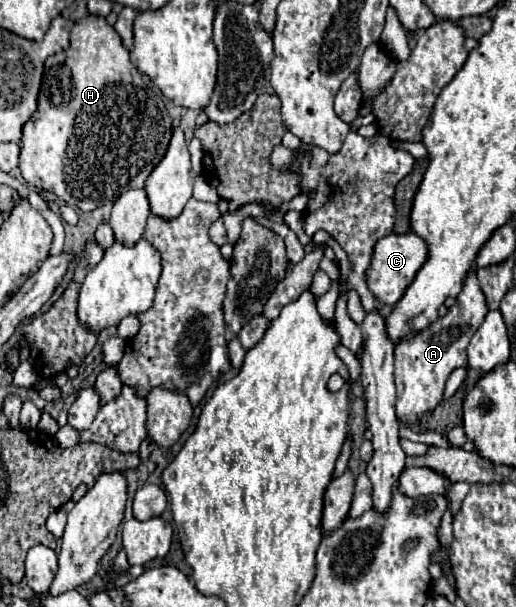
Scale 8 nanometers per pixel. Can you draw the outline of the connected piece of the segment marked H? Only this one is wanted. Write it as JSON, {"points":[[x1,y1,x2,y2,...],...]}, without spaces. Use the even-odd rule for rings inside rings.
{"points":[[87,16,79,22,75,22,73,30,71,30,71,46,65,52,65,56,49,56,45,62,45,74,43,74,43,84,41,84,41,92,39,92,39,108,33,114,33,118,25,124,23,128,23,142,21,142,21,156,19,156,19,170,21,176,25,178,25,182,29,186,53,192,59,200,81,208,83,212,95,210,99,206,103,206,105,202,115,202,117,196,121,196,123,192,127,192,129,188,143,188,147,176,153,172,153,168,159,164,161,156,165,156,165,148,169,146,169,136,173,134,173,126,171,126,171,116,163,104,161,94,157,94,153,90,151,84,143,82,143,74,131,64,129,58,129,50,123,48,119,34,115,32,113,26,109,26,105,22,105,18,99,16]]}

